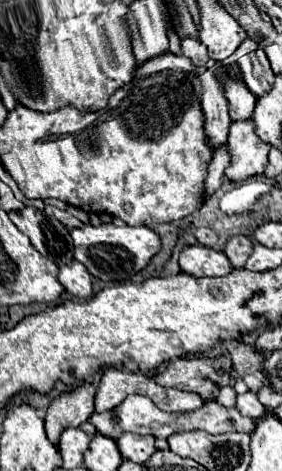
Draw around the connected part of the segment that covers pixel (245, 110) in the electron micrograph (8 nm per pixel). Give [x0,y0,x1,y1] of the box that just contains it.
[222,73,256,121]

